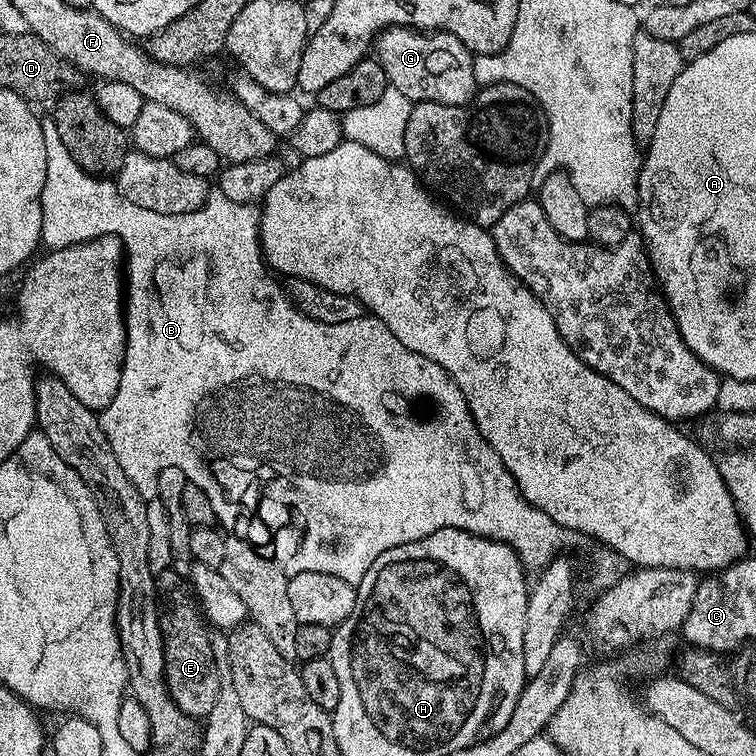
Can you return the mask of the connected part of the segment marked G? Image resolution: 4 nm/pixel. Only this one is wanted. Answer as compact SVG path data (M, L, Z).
M389 26L374 41L374 56L386 70L389 85L397 87L413 102L434 102L458 106L475 97L474 56L468 47L449 32L426 32L407 26Z

